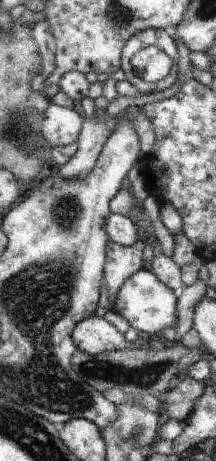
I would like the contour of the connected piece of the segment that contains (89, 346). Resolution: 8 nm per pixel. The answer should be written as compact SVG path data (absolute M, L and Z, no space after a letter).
M97 316L81 320L72 330L72 339L77 350L89 355L120 351L132 346L112 324Z

